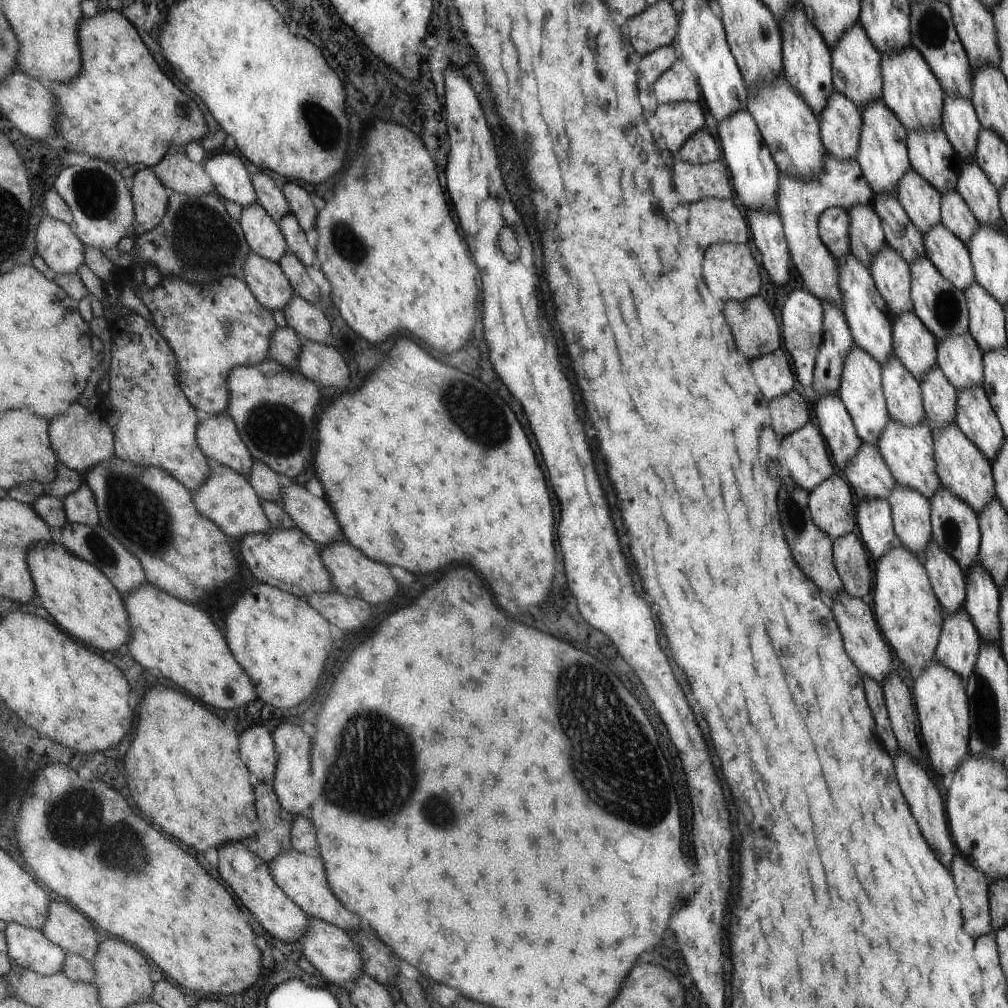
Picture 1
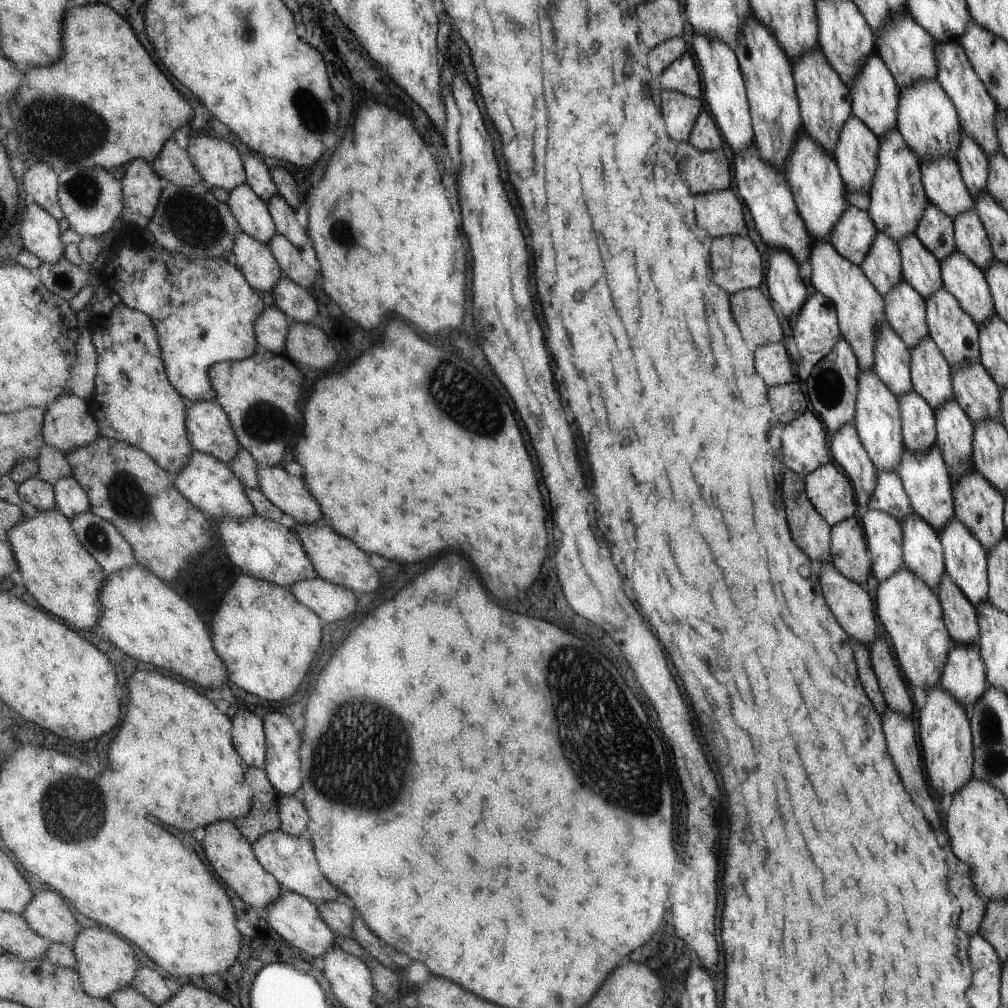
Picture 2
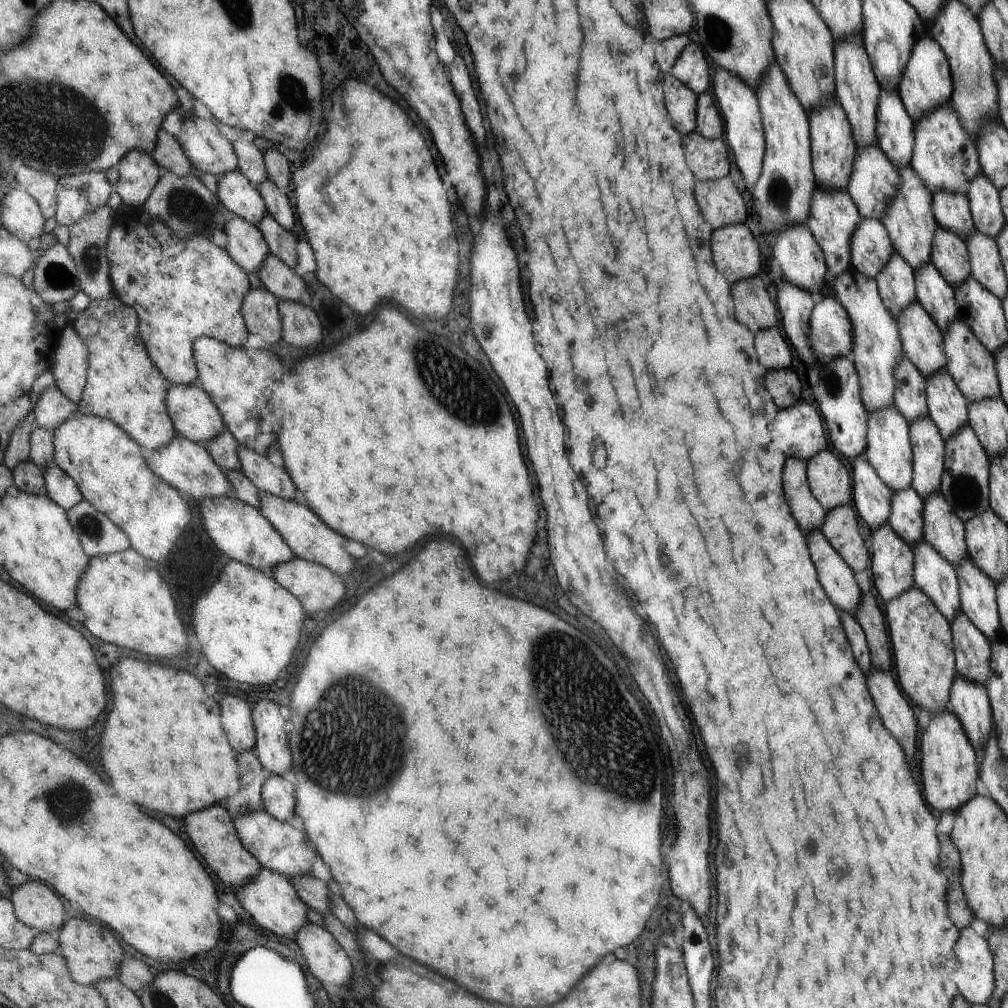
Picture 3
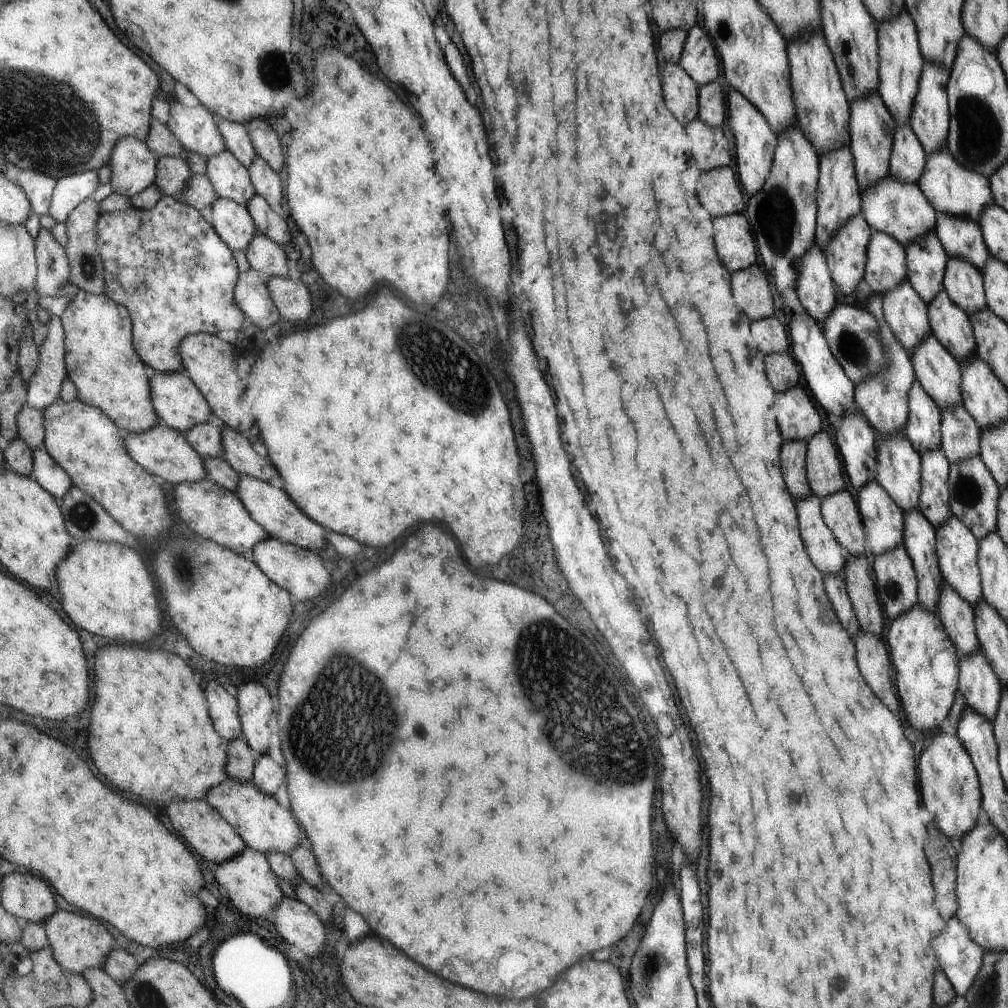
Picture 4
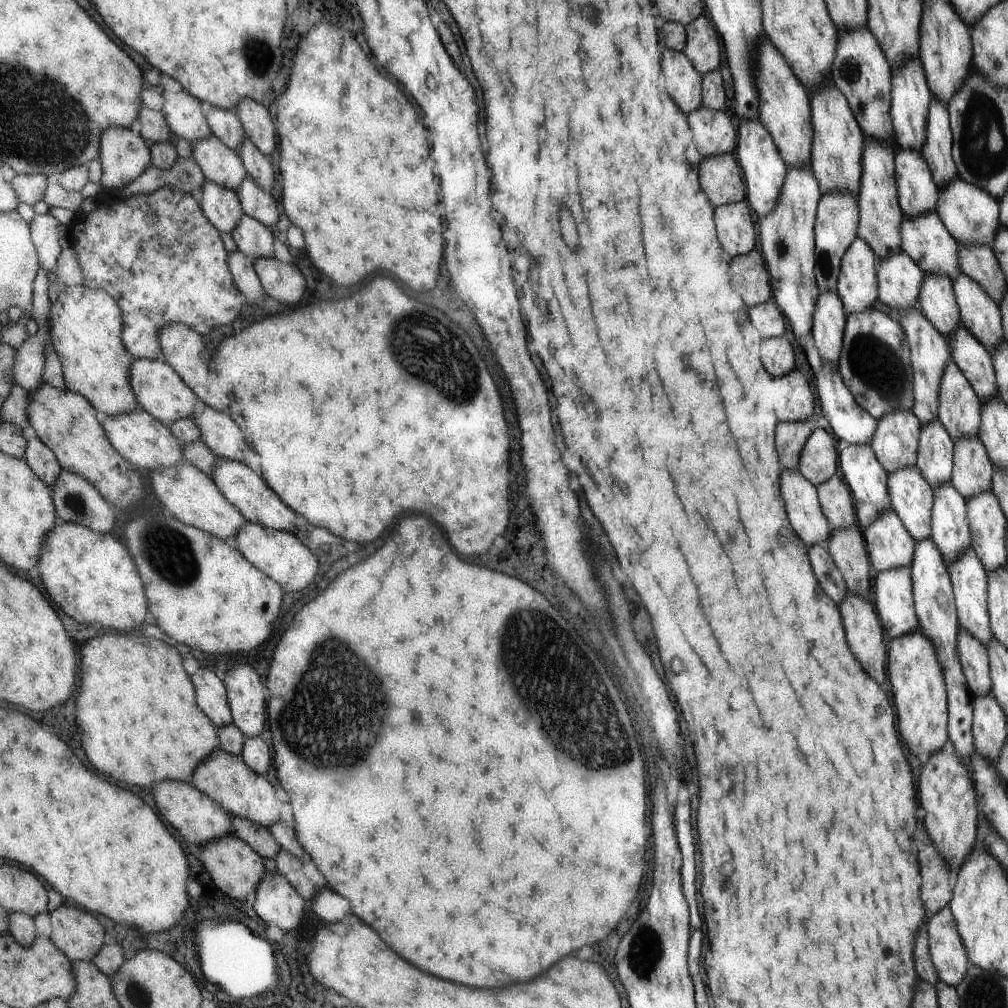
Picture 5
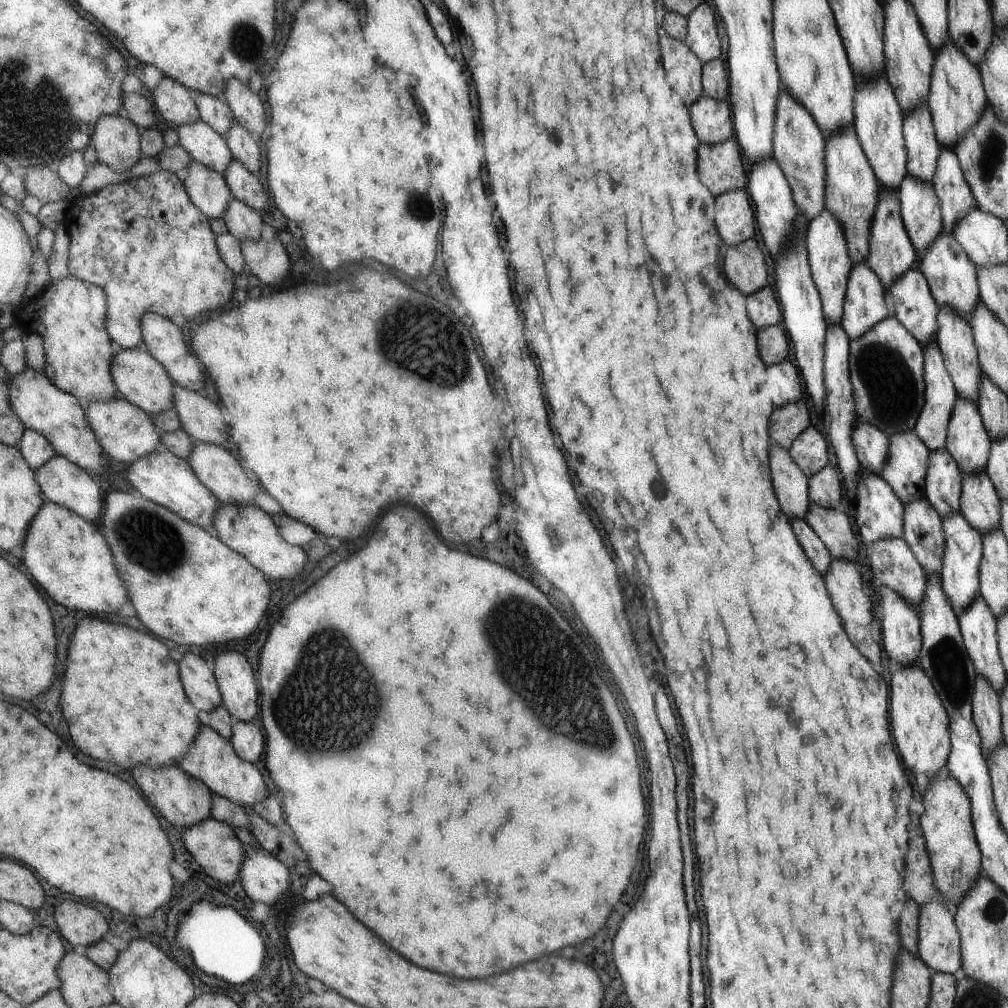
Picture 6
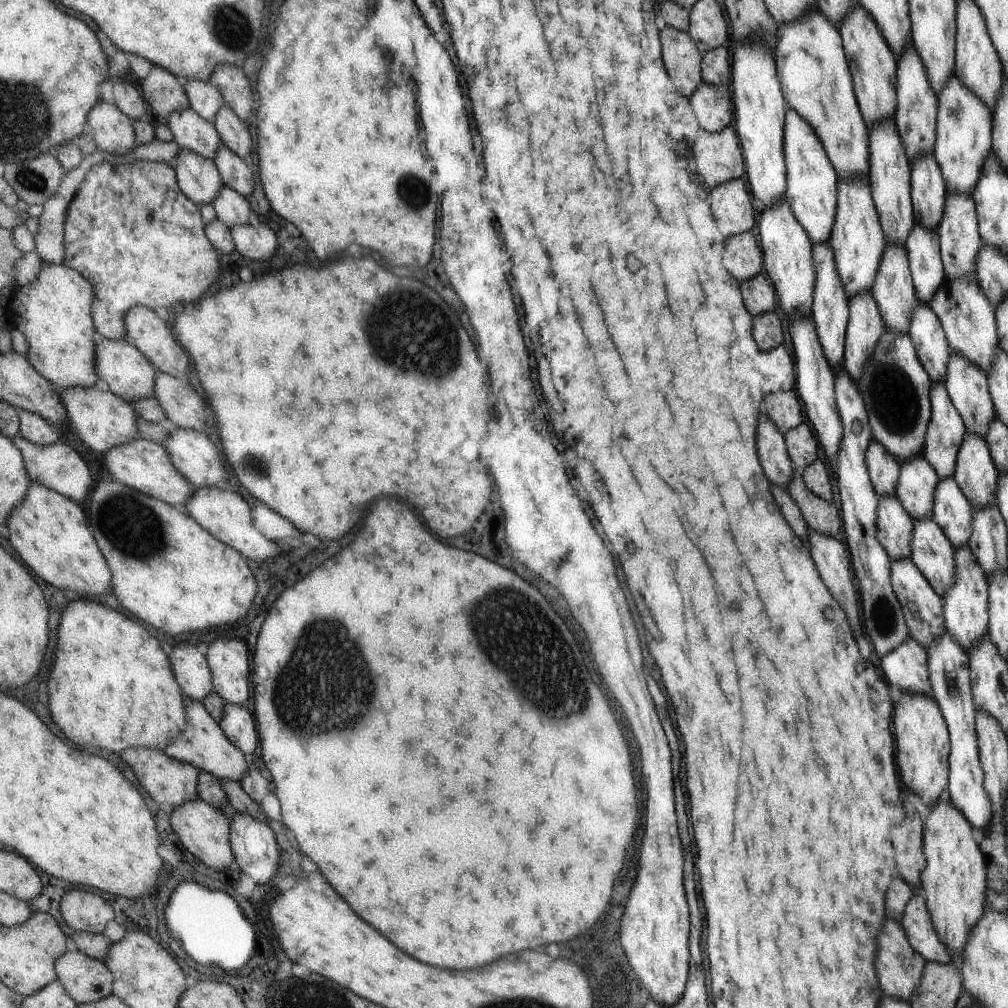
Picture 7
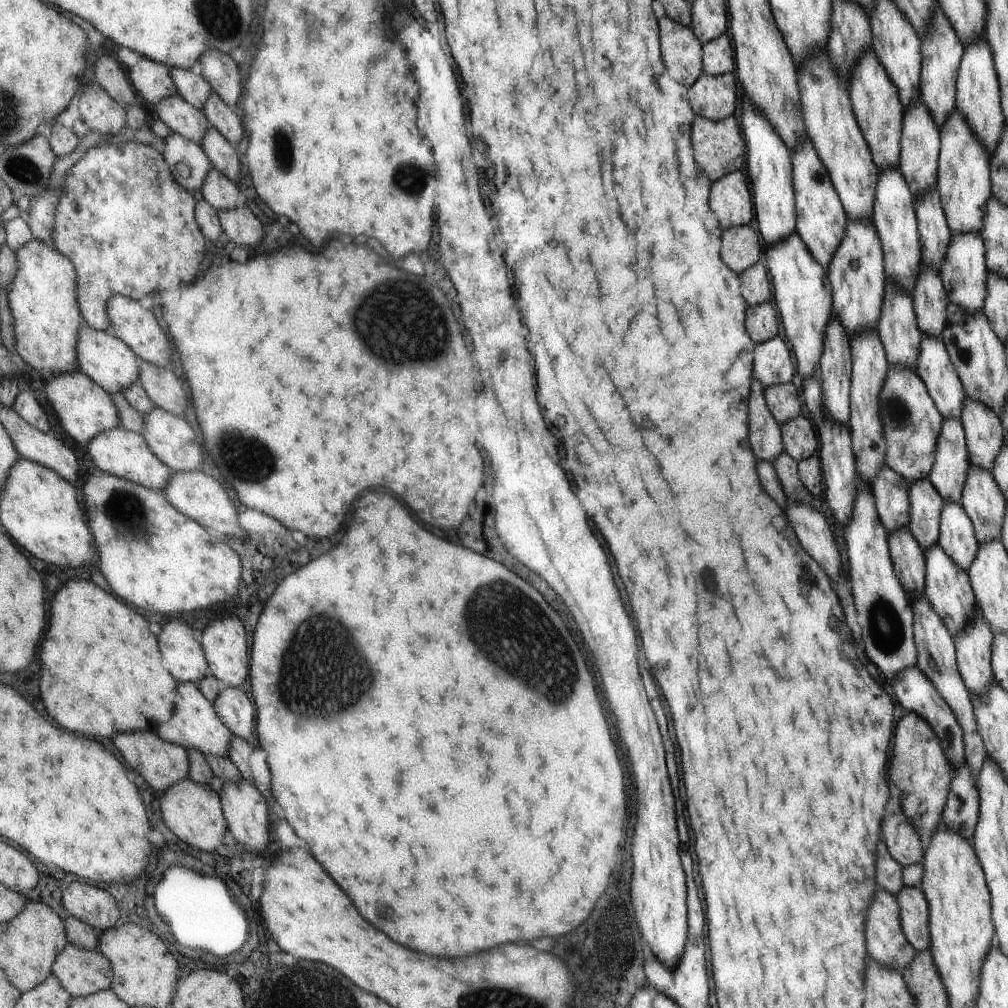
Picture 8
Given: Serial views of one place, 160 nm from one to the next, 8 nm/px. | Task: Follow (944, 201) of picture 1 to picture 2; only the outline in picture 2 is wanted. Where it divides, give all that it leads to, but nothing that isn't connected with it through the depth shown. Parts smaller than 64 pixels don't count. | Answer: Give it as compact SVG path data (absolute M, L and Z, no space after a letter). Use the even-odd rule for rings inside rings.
M971 208L952 221L957 252L966 255L982 271L987 269L992 264L993 250L977 211Z

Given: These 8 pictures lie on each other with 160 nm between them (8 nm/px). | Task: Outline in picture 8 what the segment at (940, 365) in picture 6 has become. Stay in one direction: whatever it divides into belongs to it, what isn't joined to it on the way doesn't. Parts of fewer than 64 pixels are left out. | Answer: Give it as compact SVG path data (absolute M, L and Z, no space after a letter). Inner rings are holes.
M942 419L929 482L942 495L944 501L959 503L969 468L970 461L962 423L955 419Z

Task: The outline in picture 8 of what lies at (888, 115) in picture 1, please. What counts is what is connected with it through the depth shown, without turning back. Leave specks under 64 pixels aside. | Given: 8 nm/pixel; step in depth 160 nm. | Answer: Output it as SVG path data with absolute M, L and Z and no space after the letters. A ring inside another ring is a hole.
M964 396L960 422L965 431L967 456L971 467L989 471L1002 448L1002 423L990 408Z

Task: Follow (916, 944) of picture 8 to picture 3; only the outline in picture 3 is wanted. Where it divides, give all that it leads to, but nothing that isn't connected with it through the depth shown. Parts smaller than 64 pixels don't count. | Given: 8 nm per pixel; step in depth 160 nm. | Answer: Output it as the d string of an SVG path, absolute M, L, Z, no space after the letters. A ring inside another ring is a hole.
M965 926L959 930L959 944L955 942L953 954L959 956L959 968L951 970L951 974L955 974L955 987L958 988L958 992L973 1006L987 1004L995 984L994 956L989 944L977 932L974 932L971 926Z

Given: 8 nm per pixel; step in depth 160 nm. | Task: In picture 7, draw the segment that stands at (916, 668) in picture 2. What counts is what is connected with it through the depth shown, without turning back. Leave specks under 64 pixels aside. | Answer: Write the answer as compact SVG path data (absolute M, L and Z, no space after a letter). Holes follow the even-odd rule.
M901 692L895 704L895 738L899 738L899 773L909 792L919 796L926 807L931 806L947 784L947 754L950 754L950 738L947 738L946 721L938 703L925 695Z

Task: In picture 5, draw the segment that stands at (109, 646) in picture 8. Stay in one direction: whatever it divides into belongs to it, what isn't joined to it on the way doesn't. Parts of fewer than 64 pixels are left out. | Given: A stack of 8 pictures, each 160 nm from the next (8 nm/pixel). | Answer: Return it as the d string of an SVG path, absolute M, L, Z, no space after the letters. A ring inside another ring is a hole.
M107 632L87 640L81 648L81 656L83 680L77 700L77 720L83 726L83 744L95 768L133 786L149 786L169 778L190 784L198 762L217 748L218 735L217 728L213 728L209 718L195 706L193 684L187 678L181 666L181 656L175 652L175 648L159 640L145 640L141 635L137 636L137 632ZM129 634L135 636L133 650L129 650Z

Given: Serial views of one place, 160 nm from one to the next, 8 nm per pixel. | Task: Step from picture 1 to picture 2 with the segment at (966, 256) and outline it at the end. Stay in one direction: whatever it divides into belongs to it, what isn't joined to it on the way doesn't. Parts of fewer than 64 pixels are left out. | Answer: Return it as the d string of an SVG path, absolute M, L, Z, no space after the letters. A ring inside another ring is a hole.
M959 252L951 253L939 264L943 288L958 299L959 306L976 325L982 325L989 317L995 316L990 287L979 267Z

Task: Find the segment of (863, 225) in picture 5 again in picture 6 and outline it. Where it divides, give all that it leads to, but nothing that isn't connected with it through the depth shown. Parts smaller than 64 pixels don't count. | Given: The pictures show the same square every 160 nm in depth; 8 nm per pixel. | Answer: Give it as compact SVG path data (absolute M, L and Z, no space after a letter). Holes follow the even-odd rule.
M878 184L877 204L867 234L867 254L867 266L878 275L884 288L891 286L905 270L912 268L917 257L914 244L903 227L898 190L885 190L883 184Z

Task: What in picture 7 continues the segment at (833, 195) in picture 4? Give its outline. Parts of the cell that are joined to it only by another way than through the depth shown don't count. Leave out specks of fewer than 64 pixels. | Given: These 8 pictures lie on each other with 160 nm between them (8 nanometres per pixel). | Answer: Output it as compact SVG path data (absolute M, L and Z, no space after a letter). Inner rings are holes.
M828 241L813 245L813 259L815 262L816 284L810 317L818 335L819 344L823 354L830 363L833 373L837 373L844 364L844 346L846 336L846 322L849 320L849 299L838 277L837 267L834 263L834 251Z

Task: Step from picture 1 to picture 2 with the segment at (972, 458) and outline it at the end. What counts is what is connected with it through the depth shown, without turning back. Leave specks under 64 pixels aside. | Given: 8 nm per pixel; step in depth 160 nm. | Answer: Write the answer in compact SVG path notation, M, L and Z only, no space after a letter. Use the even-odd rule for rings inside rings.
M973 464L955 481L955 486L951 492L953 494L954 518L963 523L989 553L990 549L1006 534L1004 522L1005 498L982 477Z

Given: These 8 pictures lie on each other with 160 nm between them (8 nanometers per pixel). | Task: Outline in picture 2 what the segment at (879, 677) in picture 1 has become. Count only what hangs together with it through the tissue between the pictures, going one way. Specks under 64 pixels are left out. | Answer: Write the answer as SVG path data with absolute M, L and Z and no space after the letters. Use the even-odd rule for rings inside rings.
M819 563L817 569L819 569L823 594L826 595L826 601L829 603L830 609L833 610L840 626L850 635L852 642L858 641L868 648L868 644L872 643L876 637L875 628L877 628L871 598L863 592L859 583L844 577L832 563Z

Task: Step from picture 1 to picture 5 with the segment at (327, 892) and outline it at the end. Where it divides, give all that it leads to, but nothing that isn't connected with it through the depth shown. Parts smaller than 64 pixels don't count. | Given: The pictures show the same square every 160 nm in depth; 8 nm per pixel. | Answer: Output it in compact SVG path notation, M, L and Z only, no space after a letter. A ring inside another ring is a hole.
M219 746L198 762L190 784L211 797L229 816L240 816L267 830L272 822L279 820L281 801L275 800L273 786L263 776L259 776L259 773L252 771L239 755L232 755Z

